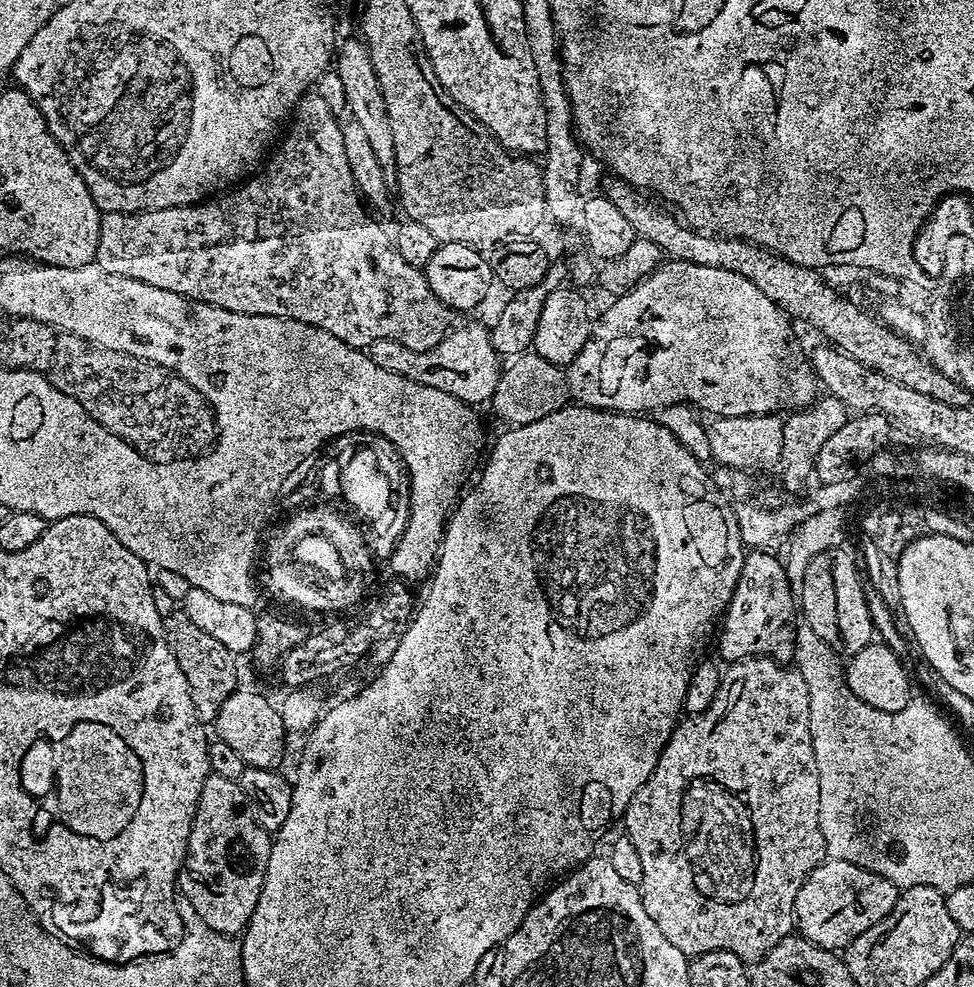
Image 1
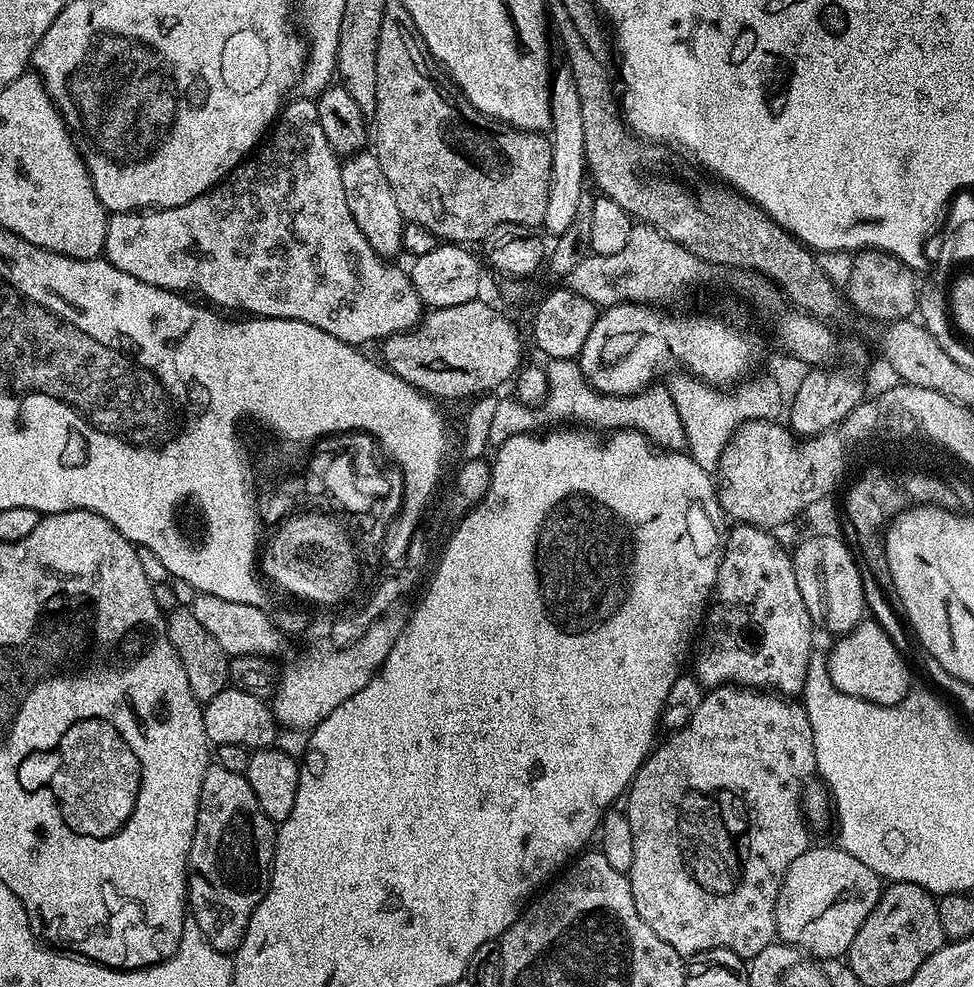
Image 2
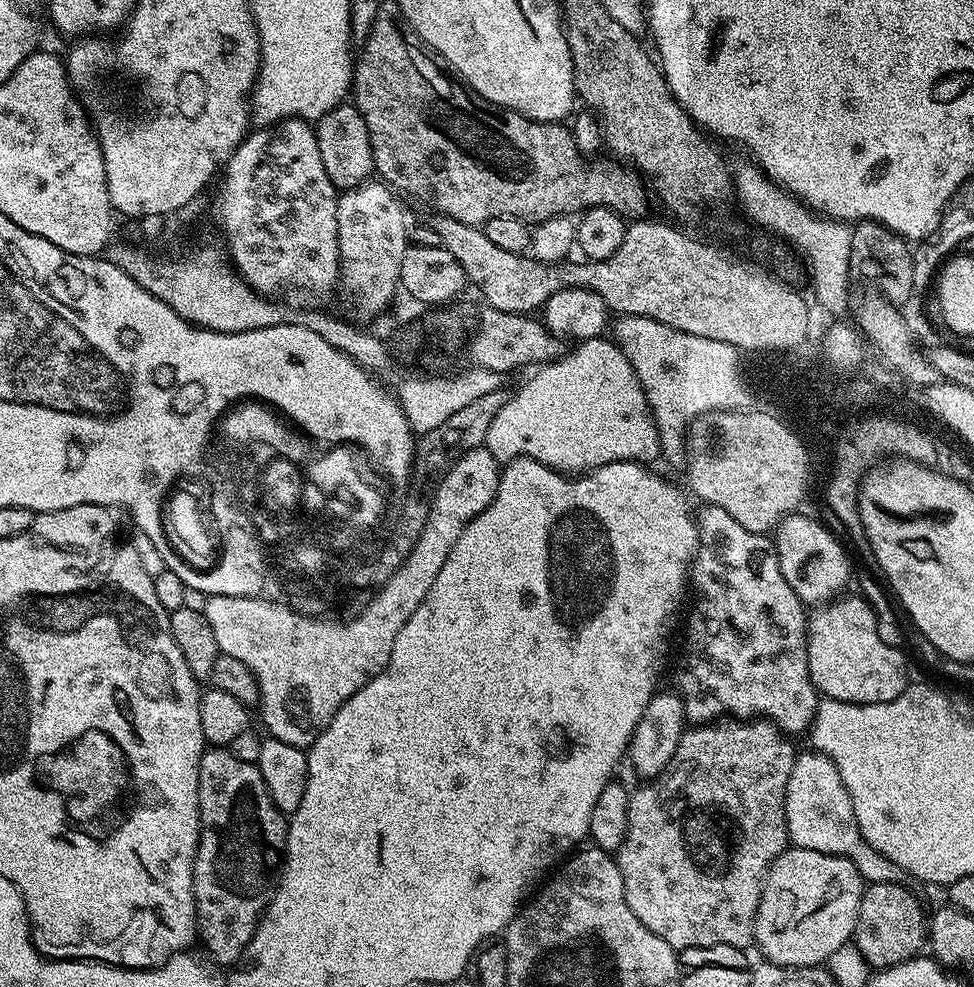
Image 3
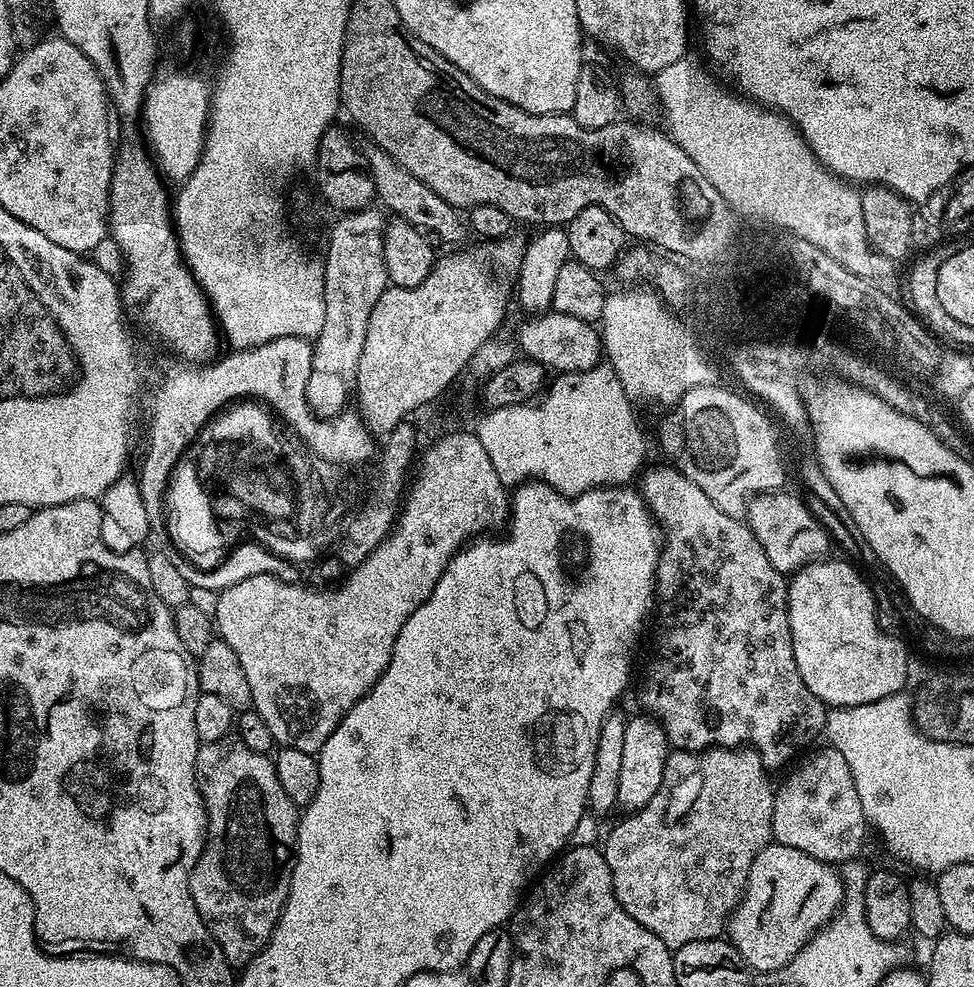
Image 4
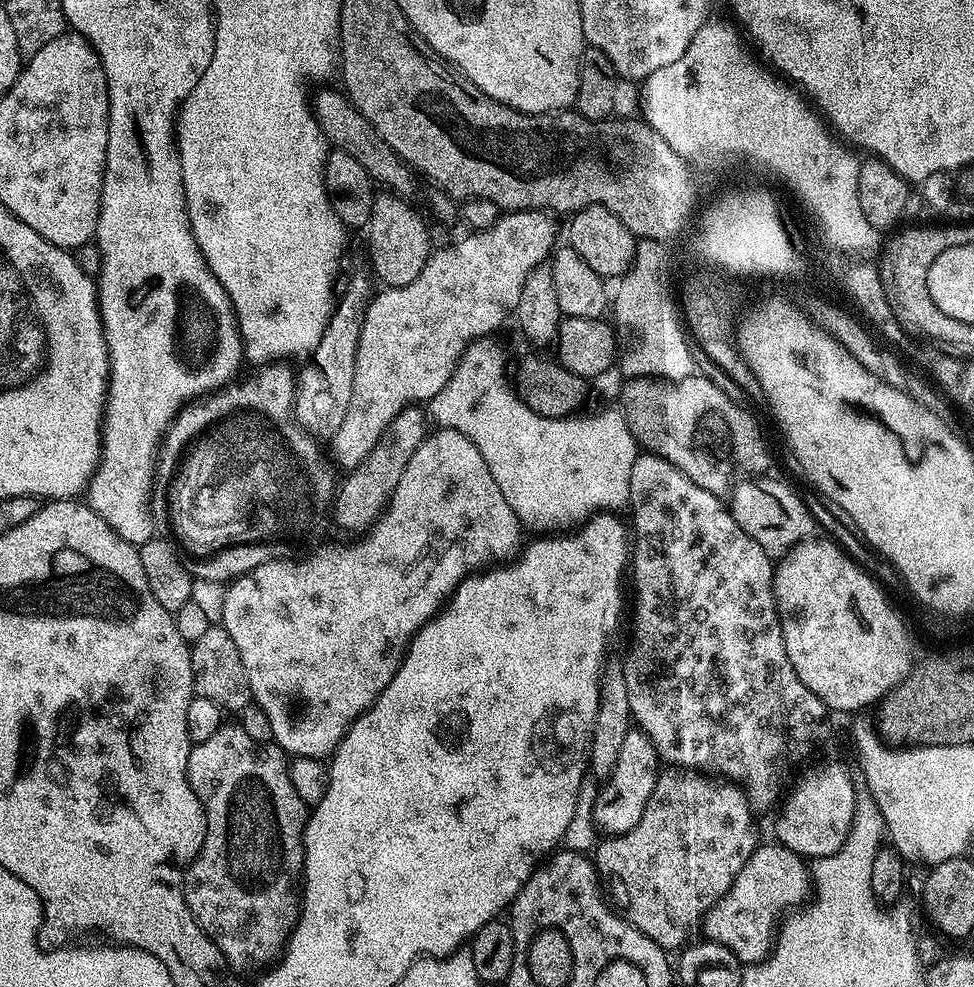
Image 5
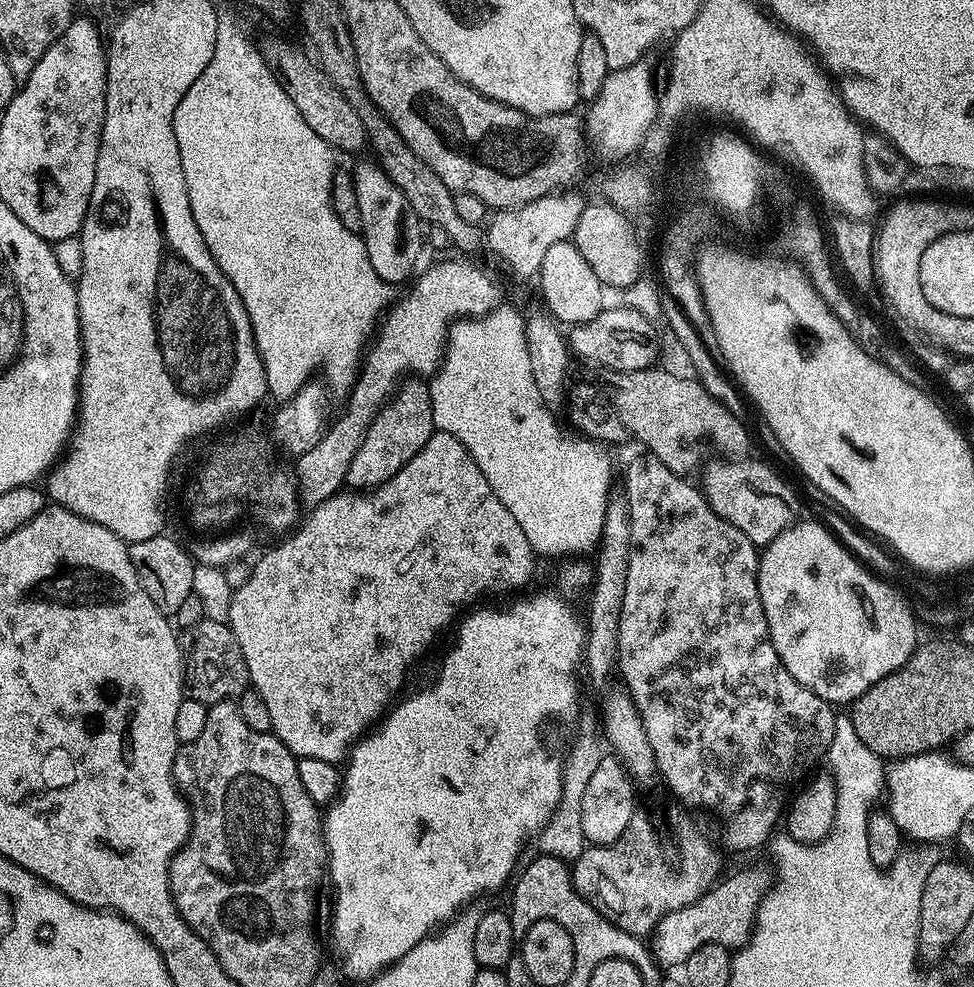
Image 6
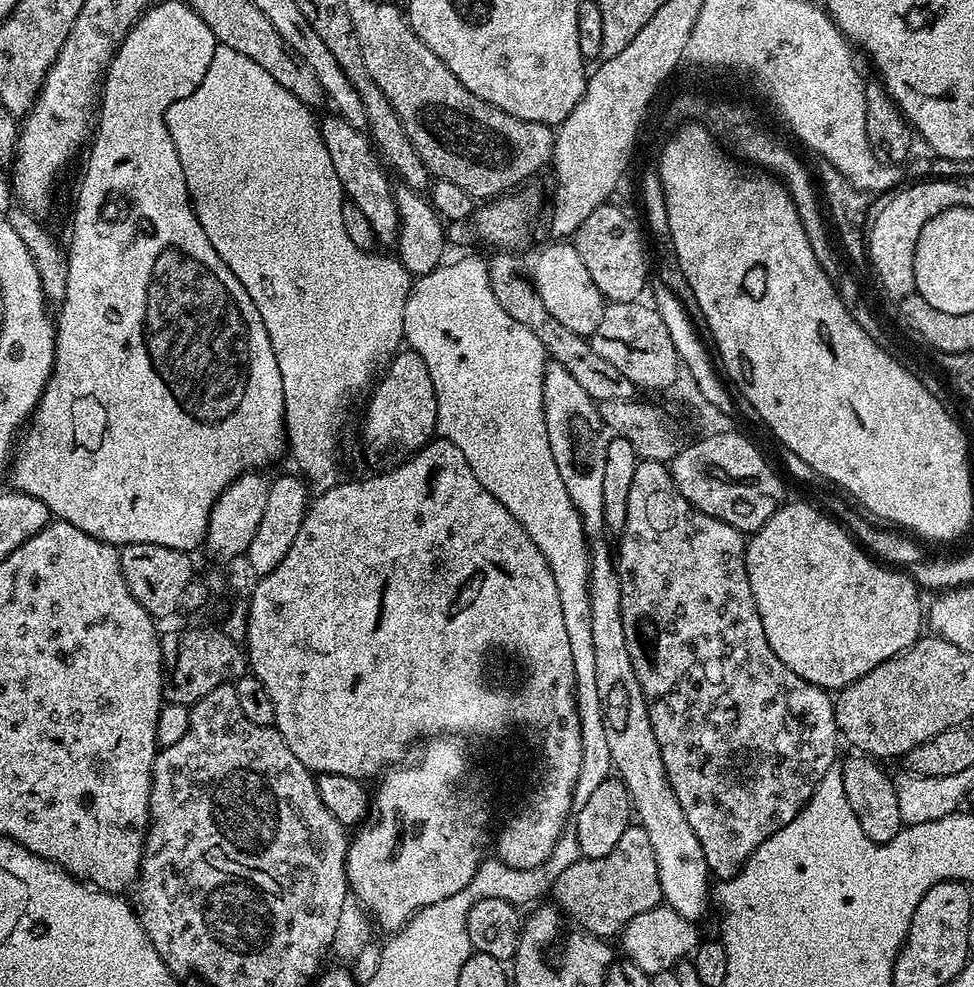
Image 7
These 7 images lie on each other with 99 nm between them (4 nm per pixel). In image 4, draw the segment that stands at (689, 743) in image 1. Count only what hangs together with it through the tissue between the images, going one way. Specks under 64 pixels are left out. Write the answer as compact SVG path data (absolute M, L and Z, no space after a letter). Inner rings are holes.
M747 746L706 748L703 752L676 750L669 755L666 762L662 786L658 786L658 794L654 794L654 798L650 798L650 802L646 802L646 806L625 815L623 817L625 820L618 821L609 832L607 829L602 840L602 851L606 858L606 866L610 866L610 874L614 882L614 894L618 898L622 910L626 910L626 914L630 914L630 918L634 918L634 922L638 922L642 926L646 926L646 930L658 934L658 938L662 938L662 942L668 948L675 950L686 946L686 942L714 940L725 935L728 920L732 917L732 911L738 907L740 899L744 896L744 887L748 881L750 866L754 862L754 858L758 858L760 851L766 845L773 843L774 840L771 818L774 817L776 793L774 783L772 784L772 780L768 776L771 776L769 769L764 767L762 758L758 755L756 749Z

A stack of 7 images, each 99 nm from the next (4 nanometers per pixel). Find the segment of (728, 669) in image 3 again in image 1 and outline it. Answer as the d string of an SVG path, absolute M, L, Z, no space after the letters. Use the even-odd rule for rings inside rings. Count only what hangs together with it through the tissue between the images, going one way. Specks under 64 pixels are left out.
M752 550L745 555L741 562L741 570L734 586L734 592L722 617L724 633L720 636L720 656L724 662L746 660L750 656L767 656L781 662L793 659L796 651L798 600L788 581L781 557L778 558L778 556L771 551Z

